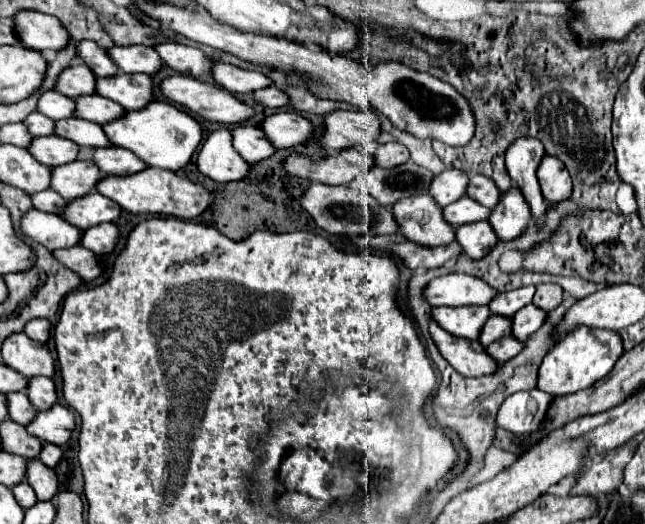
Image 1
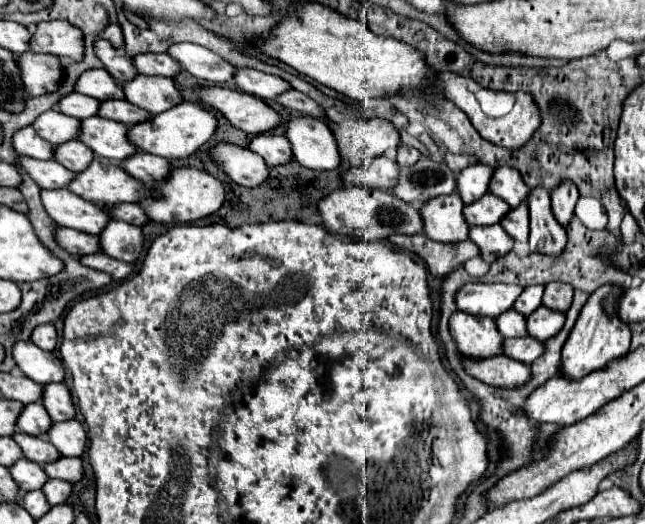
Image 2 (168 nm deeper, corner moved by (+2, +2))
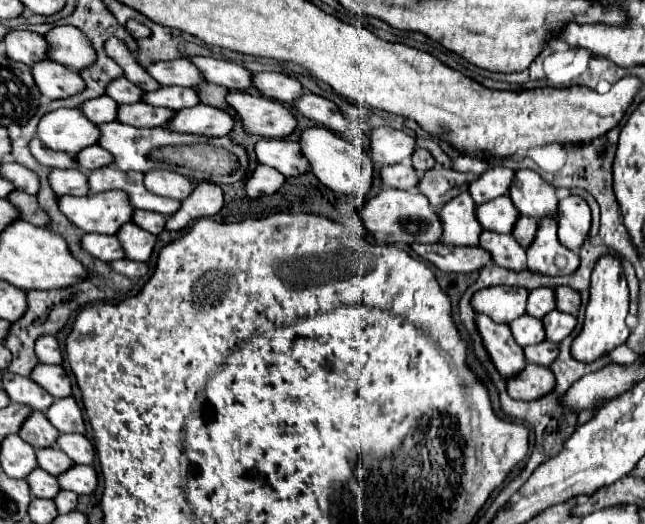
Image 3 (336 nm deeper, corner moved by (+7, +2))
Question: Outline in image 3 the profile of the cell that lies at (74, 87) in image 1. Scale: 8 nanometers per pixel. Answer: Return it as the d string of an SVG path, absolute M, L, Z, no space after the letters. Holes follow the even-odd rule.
M118 77L106 85L106 95L112 97L118 105L122 103L136 103L142 97L142 89L124 77Z

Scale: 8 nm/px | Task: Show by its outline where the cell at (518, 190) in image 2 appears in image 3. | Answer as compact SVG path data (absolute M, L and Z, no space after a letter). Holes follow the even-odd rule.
M530 169L516 171L512 179L512 189L508 191L508 195L522 215L528 215L534 219L542 219L546 215L556 217L558 199L556 199L554 187L548 185L536 171L530 171Z

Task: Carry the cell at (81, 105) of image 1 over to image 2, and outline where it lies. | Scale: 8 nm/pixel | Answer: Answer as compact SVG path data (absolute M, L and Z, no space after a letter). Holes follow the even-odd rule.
M119 99L101 103L99 115L105 117L105 119L113 119L113 121L125 123L125 125L137 125L137 123L143 123L143 121L151 119L151 113L147 113L145 109L139 109L133 103L119 101Z

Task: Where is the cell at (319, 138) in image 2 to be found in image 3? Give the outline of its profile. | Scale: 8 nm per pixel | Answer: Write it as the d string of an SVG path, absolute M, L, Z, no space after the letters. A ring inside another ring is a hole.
M308 127L308 129L304 129L300 133L298 143L302 147L304 157L310 163L312 173L320 179L320 183L324 183L326 187L330 187L336 193L352 195L352 197L358 197L358 199L366 197L366 193L370 191L370 185L372 185L374 165L372 165L372 159L368 157L368 153L362 145L348 143L326 127Z

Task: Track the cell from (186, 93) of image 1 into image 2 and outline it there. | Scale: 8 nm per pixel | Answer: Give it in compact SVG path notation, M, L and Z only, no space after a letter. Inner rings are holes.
M199 87L197 95L203 103L221 111L229 123L245 133L261 135L281 125L281 115L255 95L229 87Z

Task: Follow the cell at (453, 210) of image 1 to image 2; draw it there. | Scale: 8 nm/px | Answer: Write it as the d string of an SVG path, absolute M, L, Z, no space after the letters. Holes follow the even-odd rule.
M487 193L485 197L481 197L481 201L465 207L465 219L469 221L469 225L495 225L501 223L501 219L509 211L511 207L503 199Z

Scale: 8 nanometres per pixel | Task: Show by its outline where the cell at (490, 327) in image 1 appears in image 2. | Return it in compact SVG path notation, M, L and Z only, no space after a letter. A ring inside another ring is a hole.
M511 309L509 313L503 313L501 317L495 319L497 329L501 331L503 337L527 337L527 319L517 313L515 309Z

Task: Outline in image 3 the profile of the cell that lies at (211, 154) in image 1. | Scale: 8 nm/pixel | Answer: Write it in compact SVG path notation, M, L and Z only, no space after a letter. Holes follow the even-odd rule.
M258 165L254 171L246 177L246 195L248 197L260 197L260 195L272 195L278 191L284 183L284 175L268 165Z

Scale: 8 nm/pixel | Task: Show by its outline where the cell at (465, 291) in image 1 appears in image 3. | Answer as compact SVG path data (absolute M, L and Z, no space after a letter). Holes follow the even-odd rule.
M488 287L472 295L474 311L488 315L496 323L510 323L526 313L528 289L520 287Z

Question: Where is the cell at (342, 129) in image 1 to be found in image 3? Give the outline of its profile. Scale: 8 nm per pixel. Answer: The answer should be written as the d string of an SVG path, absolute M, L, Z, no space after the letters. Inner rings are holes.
M376 127L370 131L370 149L368 155L374 163L392 165L408 159L414 151L414 137L406 135L394 127Z

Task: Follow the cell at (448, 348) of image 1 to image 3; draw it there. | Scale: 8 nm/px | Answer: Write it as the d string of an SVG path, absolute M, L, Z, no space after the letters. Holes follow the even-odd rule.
M526 365L524 373L506 379L506 391L512 399L532 401L554 389L554 377L548 367Z

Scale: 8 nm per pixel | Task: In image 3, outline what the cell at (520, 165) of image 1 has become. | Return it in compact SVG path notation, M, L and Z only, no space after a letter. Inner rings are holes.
M542 217L538 223L536 237L526 249L528 269L544 275L570 275L580 265L578 253L562 247L556 235L556 221Z

